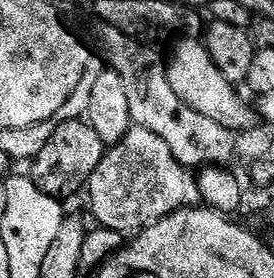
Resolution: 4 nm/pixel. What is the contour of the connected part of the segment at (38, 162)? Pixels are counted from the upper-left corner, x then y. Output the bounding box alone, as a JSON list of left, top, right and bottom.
[31,119,105,201]

